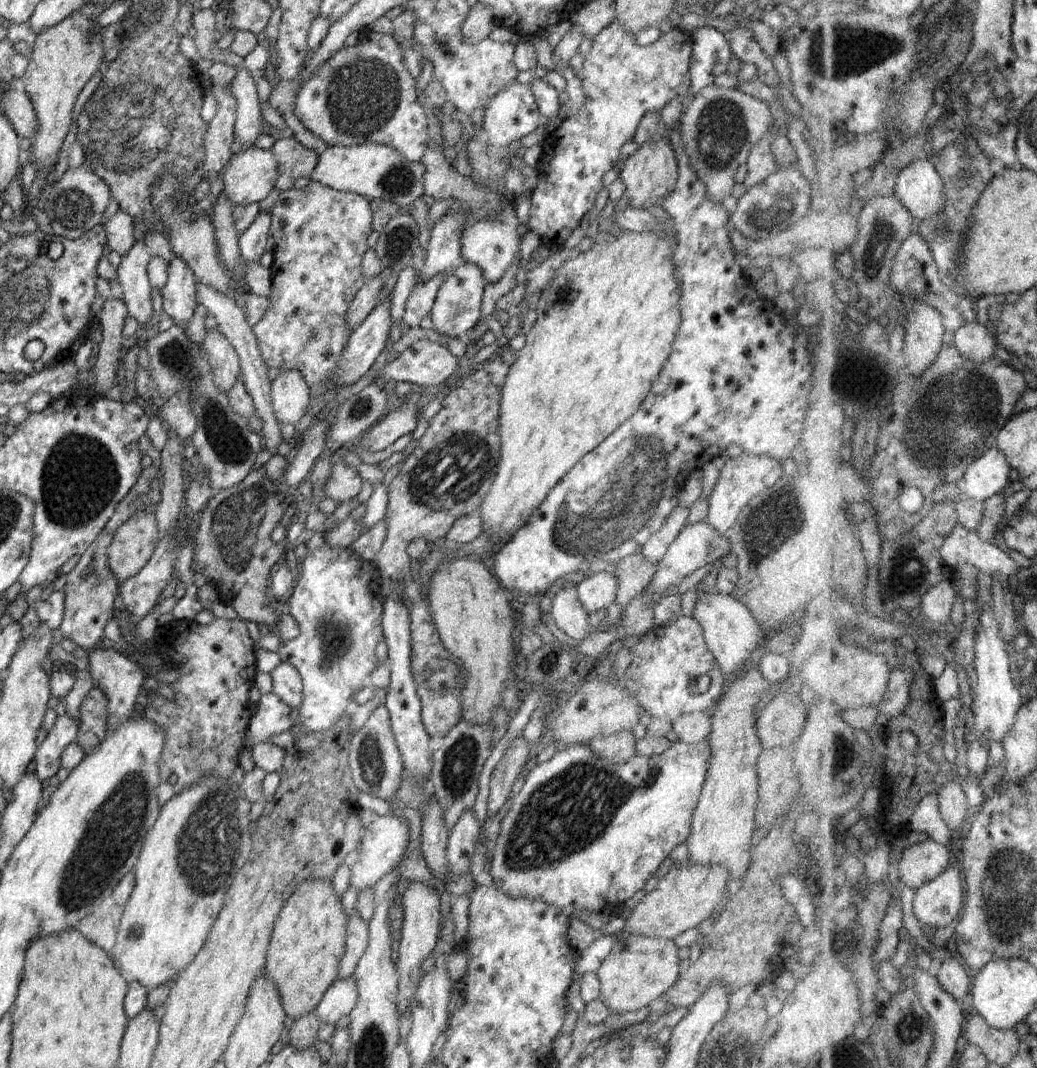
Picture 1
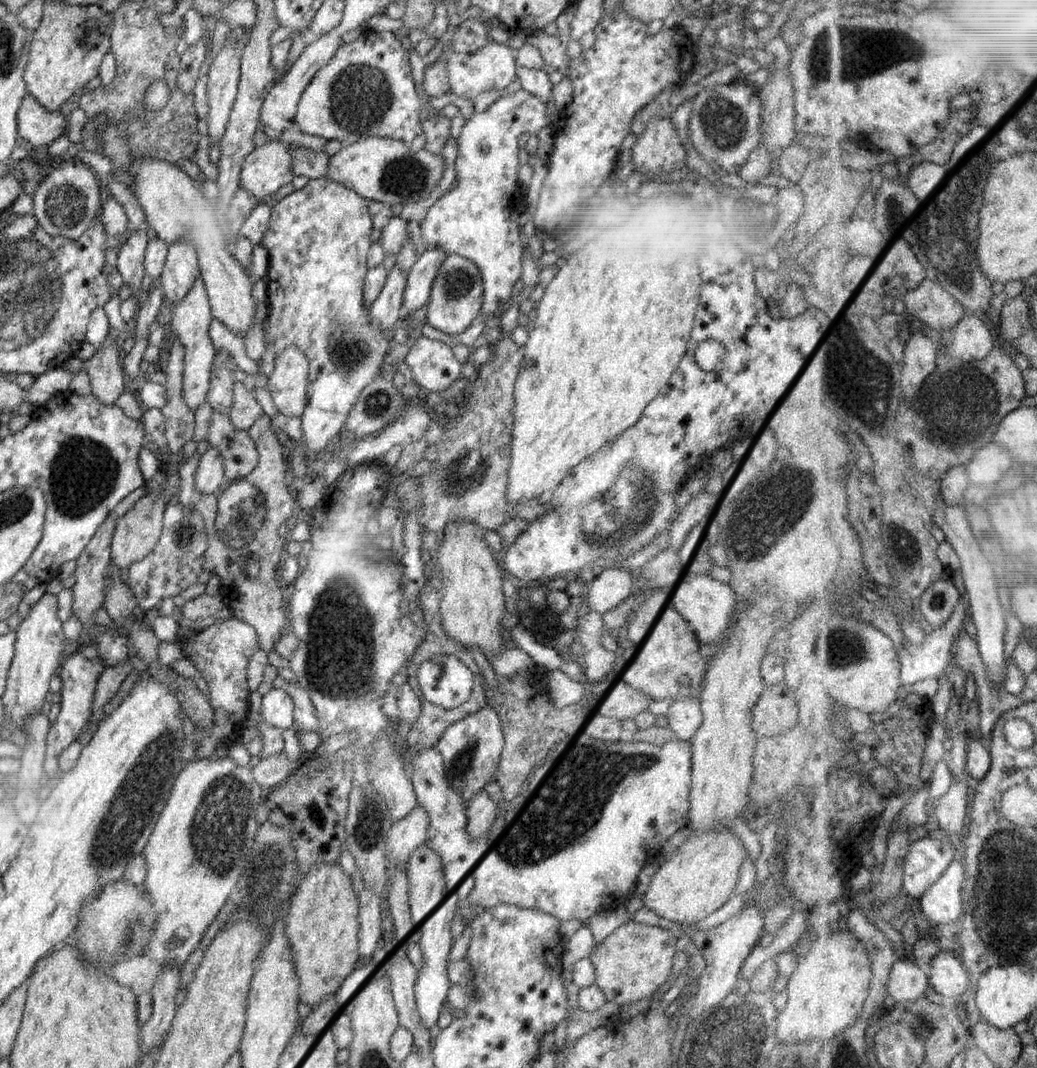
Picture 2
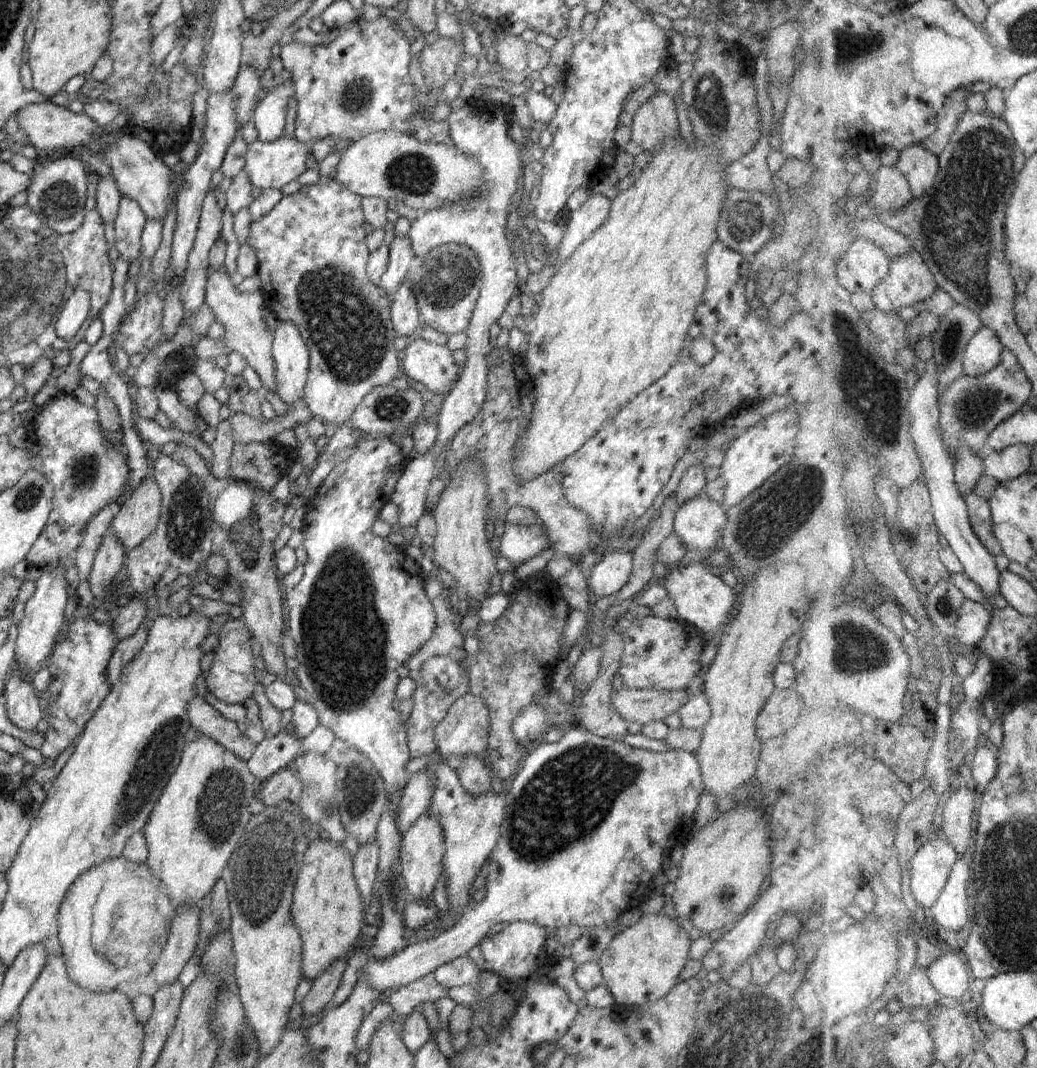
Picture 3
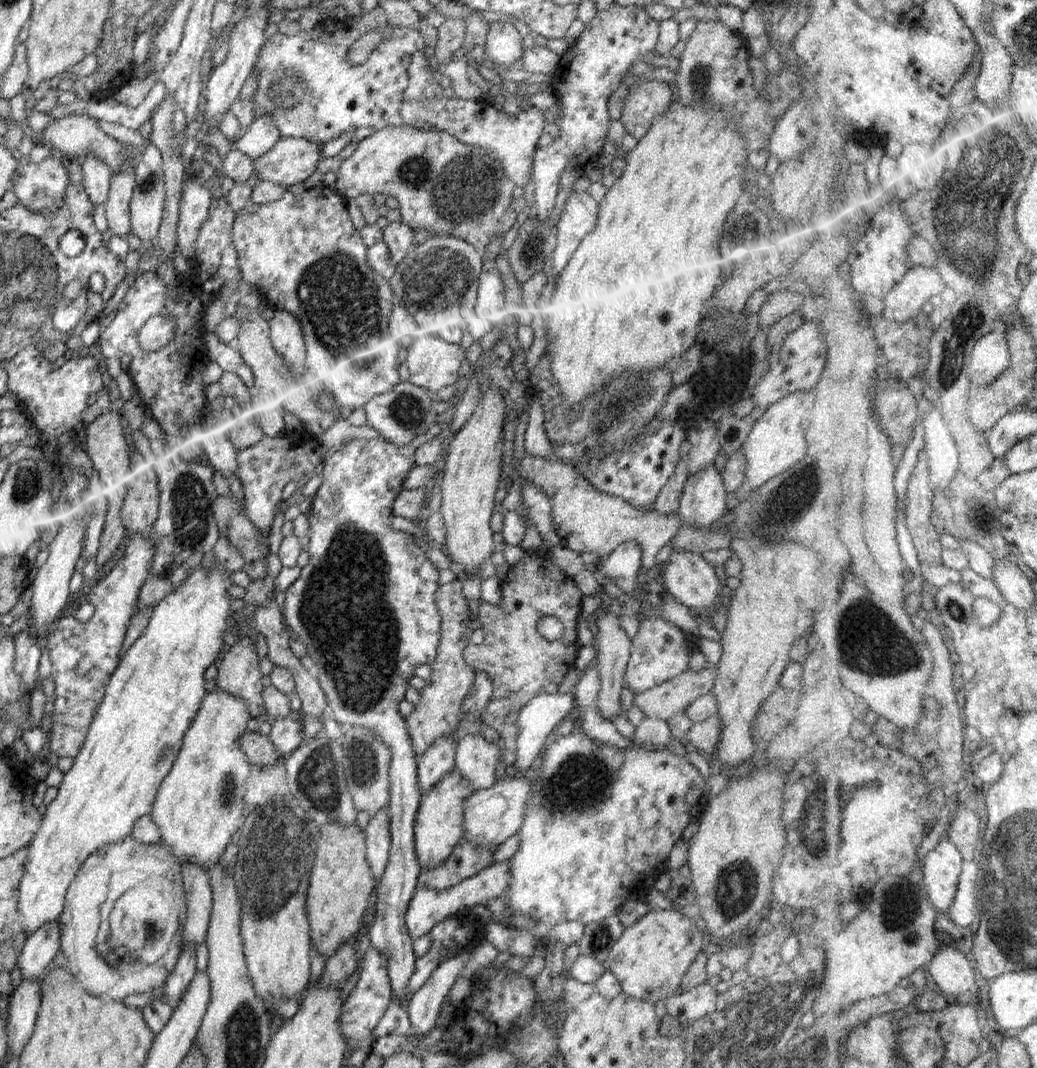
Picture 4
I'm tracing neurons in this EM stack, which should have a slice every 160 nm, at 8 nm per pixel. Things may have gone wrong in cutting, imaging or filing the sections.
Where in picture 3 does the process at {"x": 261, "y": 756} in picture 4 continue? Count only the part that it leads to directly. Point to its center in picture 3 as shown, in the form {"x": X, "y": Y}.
{"x": 202, "y": 715}

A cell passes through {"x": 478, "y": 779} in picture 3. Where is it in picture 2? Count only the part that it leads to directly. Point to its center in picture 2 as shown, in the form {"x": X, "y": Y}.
{"x": 481, "y": 813}

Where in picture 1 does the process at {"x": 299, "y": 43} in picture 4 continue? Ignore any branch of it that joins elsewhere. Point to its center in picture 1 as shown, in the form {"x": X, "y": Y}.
{"x": 364, "y": 95}

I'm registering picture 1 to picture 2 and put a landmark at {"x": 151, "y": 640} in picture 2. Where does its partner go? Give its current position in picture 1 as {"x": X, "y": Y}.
{"x": 149, "y": 638}

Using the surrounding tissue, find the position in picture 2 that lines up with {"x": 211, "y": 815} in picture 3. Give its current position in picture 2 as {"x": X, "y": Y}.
{"x": 215, "y": 818}

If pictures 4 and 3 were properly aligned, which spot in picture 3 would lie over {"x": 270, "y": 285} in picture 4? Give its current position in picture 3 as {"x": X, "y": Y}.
{"x": 274, "y": 283}

